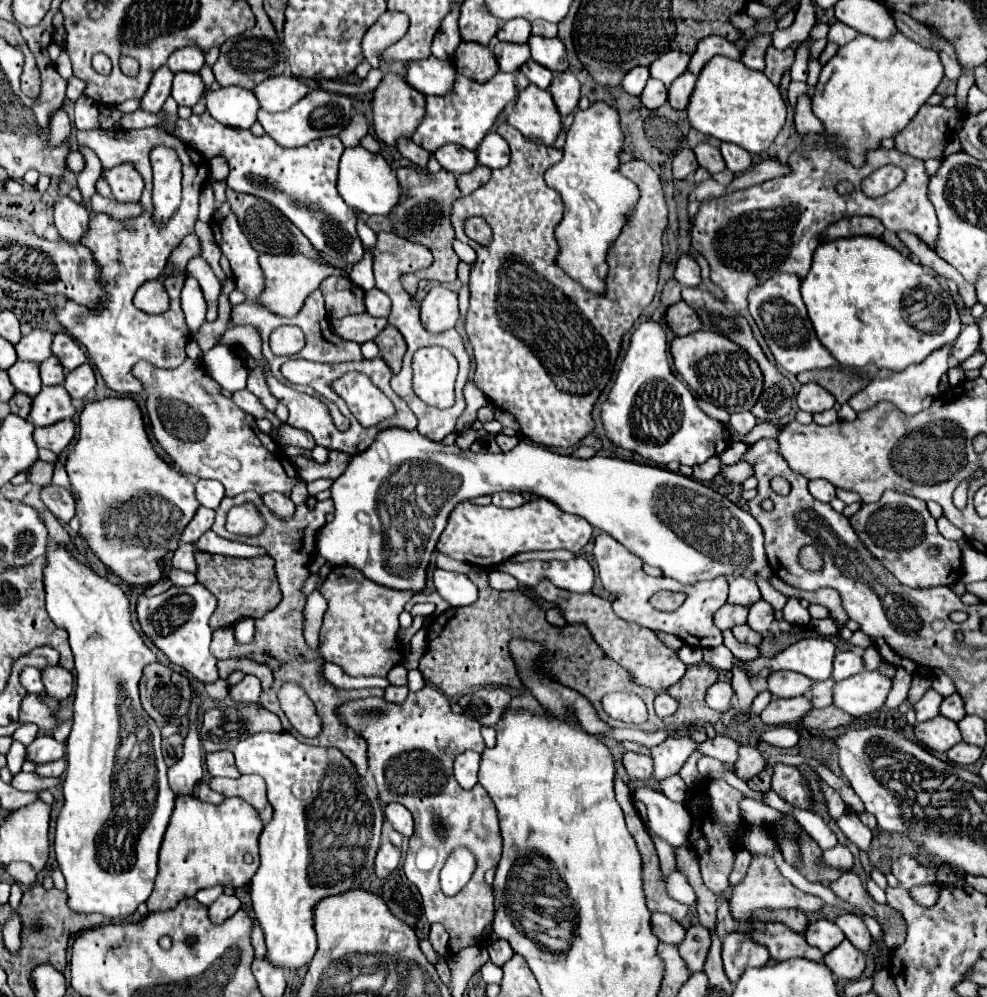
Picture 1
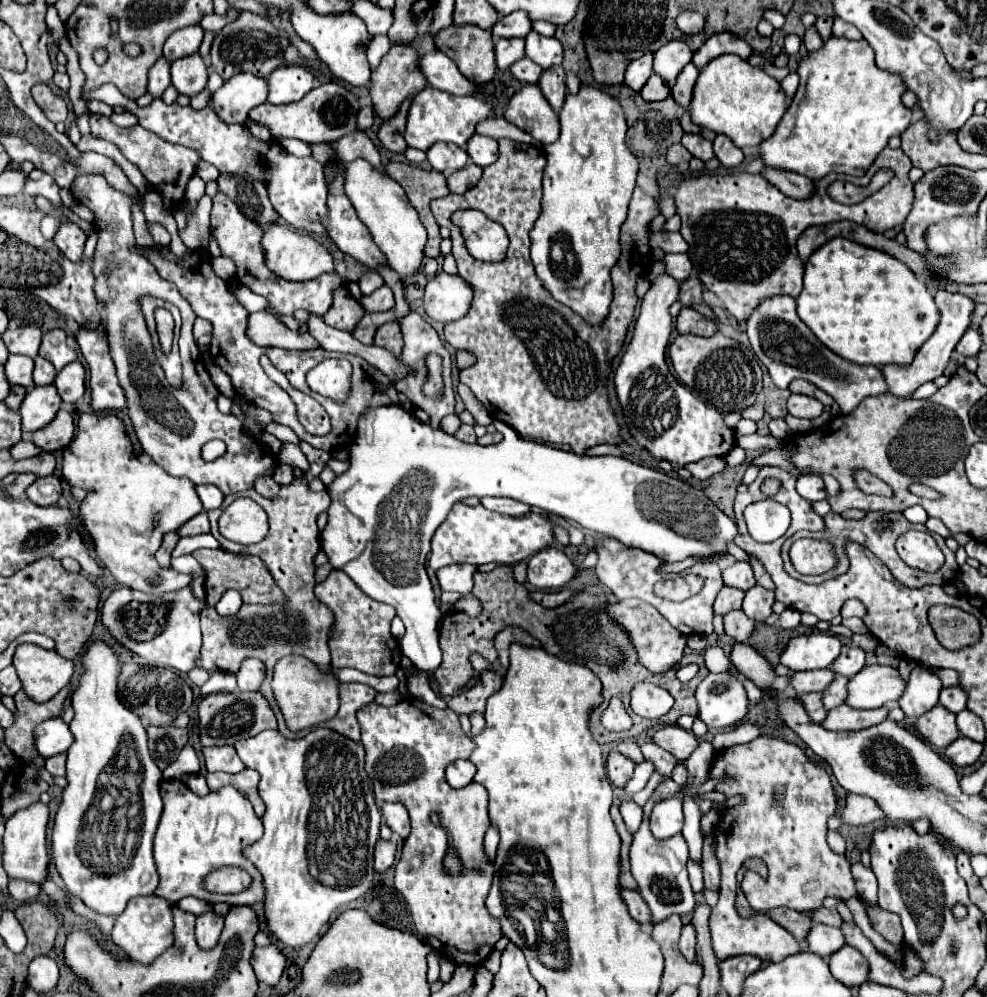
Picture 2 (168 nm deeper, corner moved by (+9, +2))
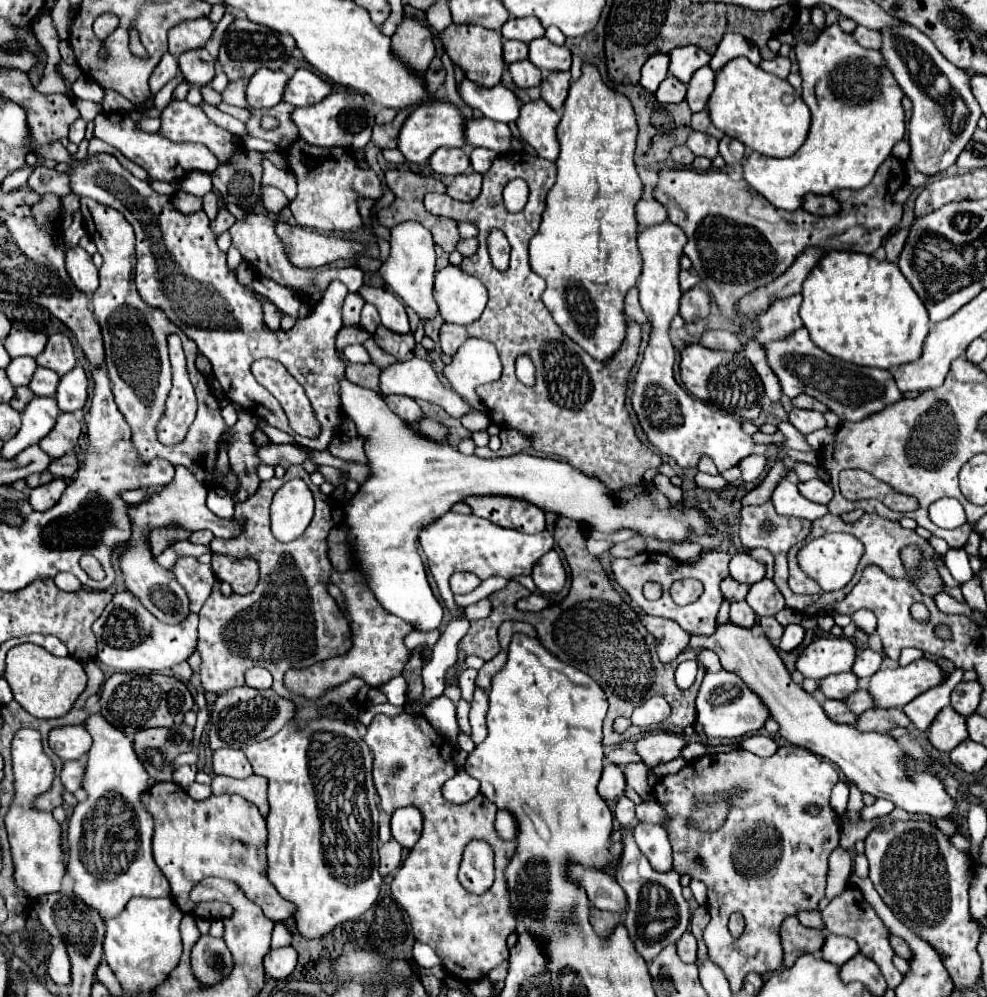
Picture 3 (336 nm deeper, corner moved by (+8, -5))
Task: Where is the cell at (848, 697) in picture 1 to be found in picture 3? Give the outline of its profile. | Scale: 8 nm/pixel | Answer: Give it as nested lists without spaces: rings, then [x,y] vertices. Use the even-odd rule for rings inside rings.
[[[923,657],[907,667],[879,669],[869,681],[869,693],[875,697],[877,707],[903,707],[917,695],[941,685],[945,677],[935,661]]]

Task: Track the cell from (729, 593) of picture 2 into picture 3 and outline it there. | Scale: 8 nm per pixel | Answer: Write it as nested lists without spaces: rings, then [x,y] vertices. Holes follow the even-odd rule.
[[[727,577],[727,579],[721,581],[721,593],[729,603],[743,601],[747,597],[747,591],[749,591],[749,585],[747,583],[739,583],[733,577]]]

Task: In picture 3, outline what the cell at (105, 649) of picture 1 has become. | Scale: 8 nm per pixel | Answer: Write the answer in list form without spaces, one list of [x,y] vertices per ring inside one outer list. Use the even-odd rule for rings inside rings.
[[[101,715],[89,717],[85,727],[93,737],[93,747],[87,755],[87,771],[85,771],[85,785],[83,785],[83,789],[89,793],[89,799],[79,803],[69,819],[67,873],[75,879],[75,889],[73,889],[75,895],[81,901],[85,901],[87,905],[91,905],[93,909],[97,909],[101,913],[101,917],[107,921],[107,919],[119,915],[125,909],[129,899],[133,899],[133,897],[167,897],[171,893],[171,889],[169,889],[169,881],[157,869],[157,863],[153,861],[153,853],[151,853],[153,817],[143,809],[143,805],[139,801],[141,793],[147,791],[149,775],[143,769],[141,761],[135,757],[131,739],[125,733],[121,733],[119,729],[115,729],[113,725],[109,725]],[[127,827],[133,827],[135,833],[123,835],[127,831],[121,831],[121,829],[127,829]]]

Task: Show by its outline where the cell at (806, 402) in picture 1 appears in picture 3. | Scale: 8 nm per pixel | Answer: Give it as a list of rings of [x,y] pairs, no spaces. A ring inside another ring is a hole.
[[[793,409],[789,413],[789,423],[795,429],[799,429],[803,435],[825,427],[825,419],[823,419],[823,415],[819,411],[803,411],[803,409]]]

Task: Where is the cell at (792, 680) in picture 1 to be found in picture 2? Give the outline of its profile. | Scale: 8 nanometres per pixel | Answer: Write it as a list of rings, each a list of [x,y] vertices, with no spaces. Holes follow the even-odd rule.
[[[812,670],[812,672],[796,672],[790,678],[790,686],[796,690],[798,696],[808,692],[822,692],[834,680],[832,670]]]

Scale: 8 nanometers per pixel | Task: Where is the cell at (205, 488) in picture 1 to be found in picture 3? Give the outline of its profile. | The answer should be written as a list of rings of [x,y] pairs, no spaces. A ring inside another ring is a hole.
[[[211,489],[207,495],[207,507],[221,519],[231,519],[235,511],[235,501],[225,489]]]

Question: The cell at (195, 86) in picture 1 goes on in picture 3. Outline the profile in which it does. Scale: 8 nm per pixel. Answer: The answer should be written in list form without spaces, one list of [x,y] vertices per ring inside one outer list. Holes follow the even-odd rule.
[[[205,47],[191,49],[179,57],[179,69],[185,75],[185,81],[189,81],[191,85],[199,85],[199,87],[207,85],[215,77],[213,65],[215,61],[207,53]]]

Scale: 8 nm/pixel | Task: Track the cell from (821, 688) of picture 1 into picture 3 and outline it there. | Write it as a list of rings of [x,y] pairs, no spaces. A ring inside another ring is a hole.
[[[861,683],[861,687],[859,687],[859,691],[855,691],[851,697],[847,697],[845,699],[847,701],[847,705],[851,705],[851,711],[853,713],[865,713],[867,709],[873,709],[875,707],[875,699],[873,699],[873,695],[867,691],[867,687]]]

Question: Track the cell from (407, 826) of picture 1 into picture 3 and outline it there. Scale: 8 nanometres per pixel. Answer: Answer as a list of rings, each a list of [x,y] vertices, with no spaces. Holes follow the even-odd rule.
[[[417,807],[397,809],[391,817],[391,833],[403,847],[413,847],[423,831],[423,815]]]

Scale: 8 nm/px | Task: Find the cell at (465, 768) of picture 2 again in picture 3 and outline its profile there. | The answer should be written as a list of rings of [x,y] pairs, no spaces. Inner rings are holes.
[[[465,771],[457,773],[443,785],[443,797],[455,805],[463,805],[471,801],[479,793],[479,781],[475,781]]]

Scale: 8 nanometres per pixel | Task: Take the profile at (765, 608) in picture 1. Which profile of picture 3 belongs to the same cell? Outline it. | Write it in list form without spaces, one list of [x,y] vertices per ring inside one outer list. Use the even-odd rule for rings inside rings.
[[[767,577],[751,585],[749,595],[747,595],[747,603],[751,605],[751,609],[759,617],[763,617],[763,615],[775,615],[777,611],[781,611],[785,607],[783,595],[779,593],[779,589],[773,583],[773,579],[767,579]]]

